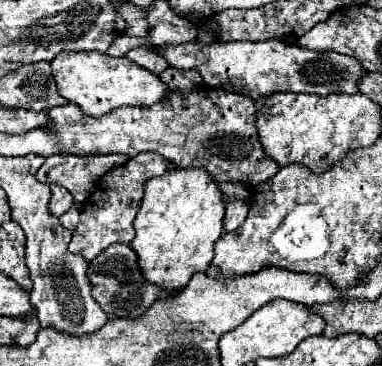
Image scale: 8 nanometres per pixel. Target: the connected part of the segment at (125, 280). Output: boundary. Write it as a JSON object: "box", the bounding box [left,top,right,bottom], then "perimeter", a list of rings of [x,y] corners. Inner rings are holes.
{"box":[88,244,176,318],"perimeter":[[[112,244],[102,252],[102,256],[94,258],[88,264],[88,278],[94,284],[94,298],[102,306],[102,310],[108,316],[118,318],[140,318],[156,300],[174,296],[176,292],[158,288],[156,284],[150,284],[138,266],[138,256],[132,250],[130,244]]]}

